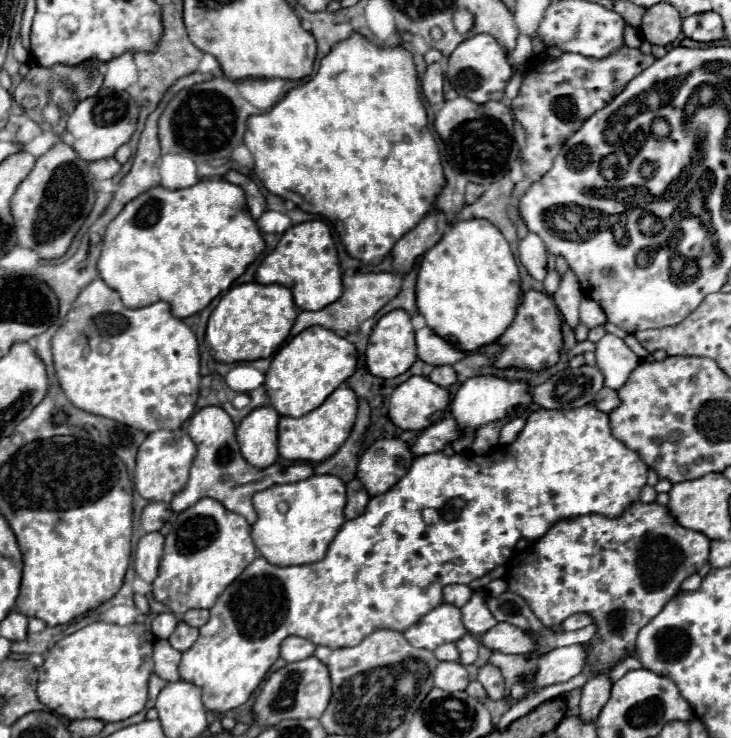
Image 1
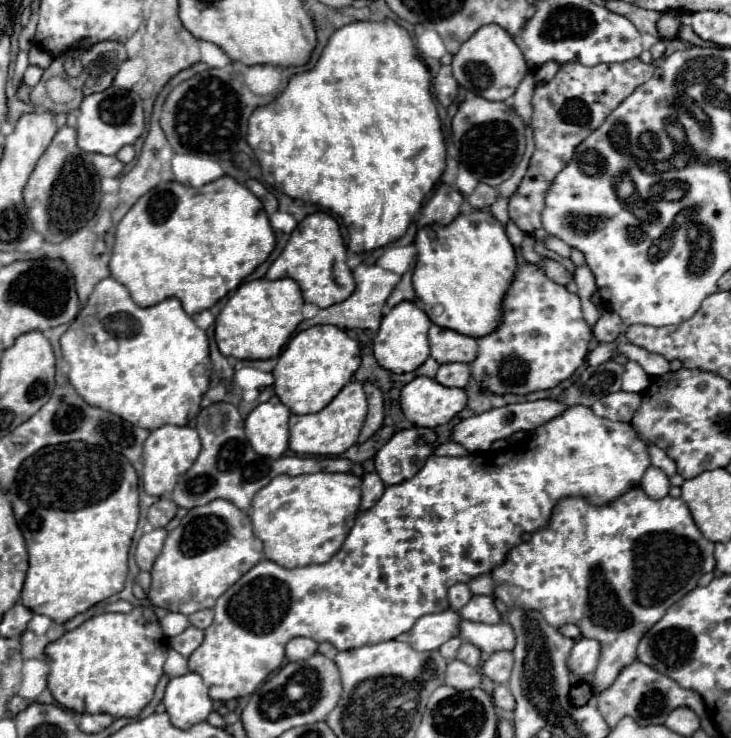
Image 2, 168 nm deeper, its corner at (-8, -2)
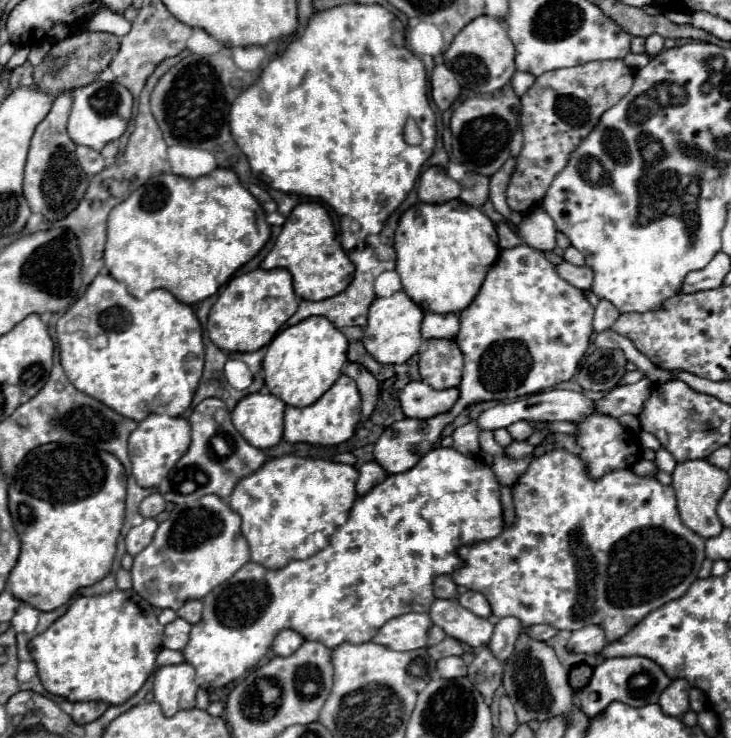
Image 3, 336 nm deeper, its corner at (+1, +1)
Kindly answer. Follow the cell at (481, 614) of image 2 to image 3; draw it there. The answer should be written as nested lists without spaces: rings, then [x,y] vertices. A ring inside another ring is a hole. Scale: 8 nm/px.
[[[465,591],[463,595],[459,595],[459,603],[461,603],[465,609],[469,609],[471,613],[479,615],[479,617],[485,617],[485,619],[487,619],[487,617],[491,615],[491,607],[489,607],[485,595],[481,595],[481,593],[477,593],[477,591]]]

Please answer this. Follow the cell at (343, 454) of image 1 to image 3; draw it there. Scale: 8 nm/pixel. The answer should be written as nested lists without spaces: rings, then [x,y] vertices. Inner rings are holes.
[[[345,363],[343,367],[343,373],[349,375],[357,387],[359,387],[359,393],[361,393],[361,421],[367,421],[375,409],[375,403],[379,399],[379,385],[377,385],[377,379],[363,367],[363,365],[357,365],[357,363]]]

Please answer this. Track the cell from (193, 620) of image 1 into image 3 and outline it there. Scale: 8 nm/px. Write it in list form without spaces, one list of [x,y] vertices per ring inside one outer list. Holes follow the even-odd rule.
[[[187,601],[179,611],[177,615],[189,623],[197,623],[201,619],[201,613],[203,613],[203,603],[201,601]]]

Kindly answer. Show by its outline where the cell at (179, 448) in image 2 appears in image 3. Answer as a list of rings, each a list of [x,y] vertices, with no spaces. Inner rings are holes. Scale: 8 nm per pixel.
[[[151,413],[147,419],[143,419],[129,437],[129,457],[133,463],[133,477],[137,479],[137,483],[145,489],[157,487],[165,479],[165,475],[175,467],[177,459],[185,455],[189,443],[191,443],[191,427],[187,419],[157,413]]]

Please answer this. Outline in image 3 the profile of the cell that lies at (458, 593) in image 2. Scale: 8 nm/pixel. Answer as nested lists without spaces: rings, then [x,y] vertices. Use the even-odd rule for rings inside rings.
[[[441,575],[435,579],[435,597],[437,599],[455,599],[457,597],[457,585],[451,575]]]

